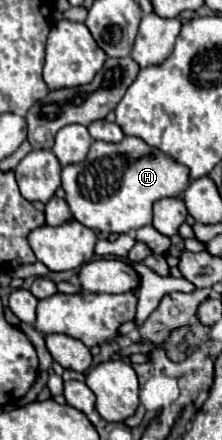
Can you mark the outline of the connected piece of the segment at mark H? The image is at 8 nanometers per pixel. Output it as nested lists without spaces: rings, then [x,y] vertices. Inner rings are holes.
[[[124,136],[116,144],[96,140],[84,162],[62,168],[62,188],[74,220],[104,234],[122,234],[150,224],[152,204],[164,196],[180,196],[188,182],[186,166],[134,136]]]

